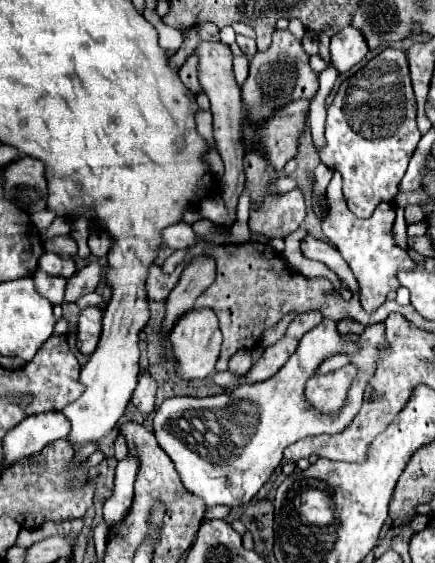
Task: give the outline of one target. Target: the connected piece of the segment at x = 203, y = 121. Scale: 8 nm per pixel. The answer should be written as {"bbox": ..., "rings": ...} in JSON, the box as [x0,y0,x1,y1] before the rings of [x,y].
{"bbox":[195,110,217,149],"rings":[[[207,110],[207,112],[197,112],[195,115],[195,122],[198,134],[205,136],[205,140],[209,144],[209,147],[217,149],[213,137],[213,116],[212,113]]]}

